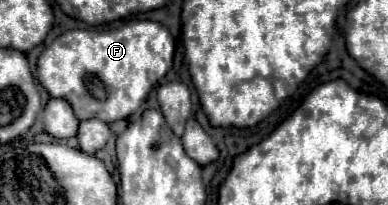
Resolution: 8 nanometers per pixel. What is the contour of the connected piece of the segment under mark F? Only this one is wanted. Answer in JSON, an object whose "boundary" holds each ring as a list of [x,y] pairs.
{"boundary":[[[133,19],[119,29],[73,29],[59,35],[37,61],[37,79],[51,97],[69,101],[77,117],[99,117],[105,123],[127,119],[173,65],[174,40],[167,27]]]}

